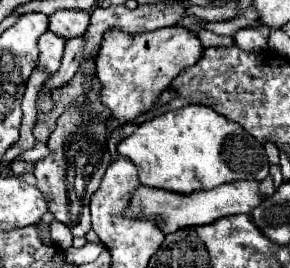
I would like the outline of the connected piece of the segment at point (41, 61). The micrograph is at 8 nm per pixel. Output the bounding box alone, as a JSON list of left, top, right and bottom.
[36,30,64,74]

